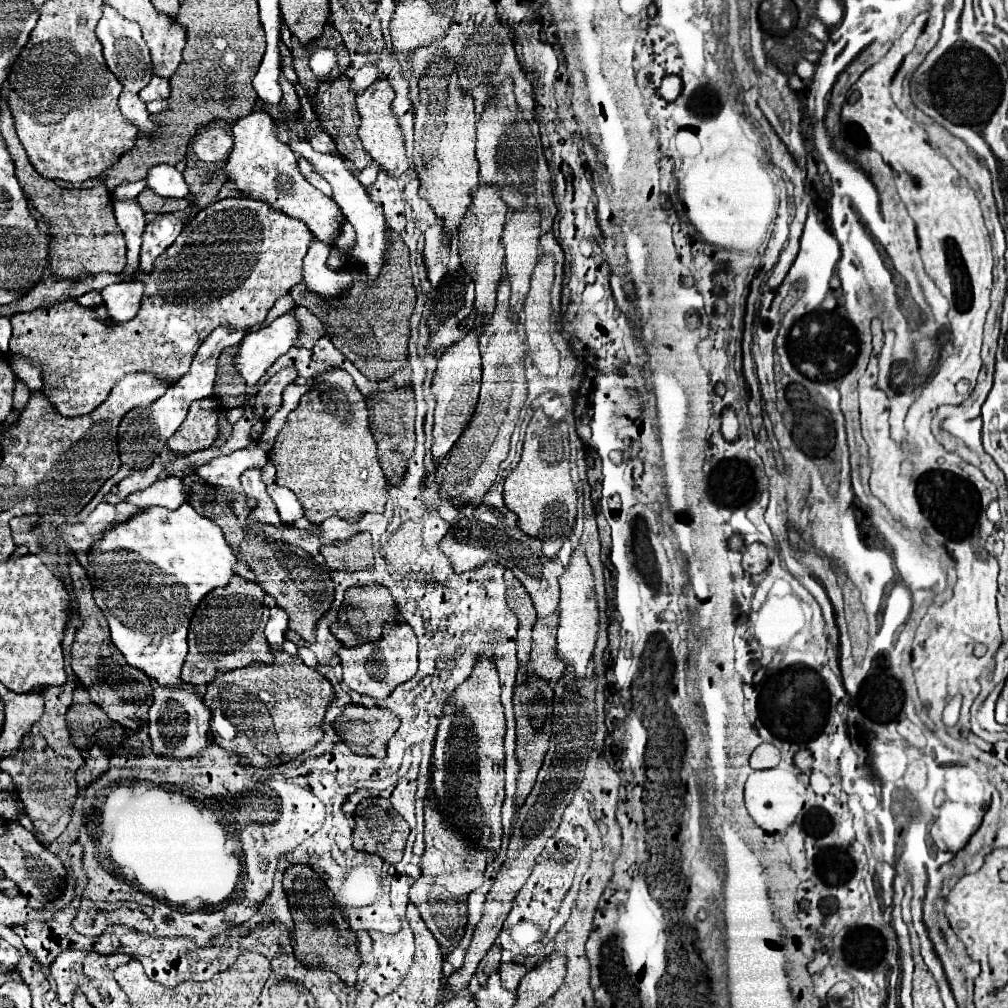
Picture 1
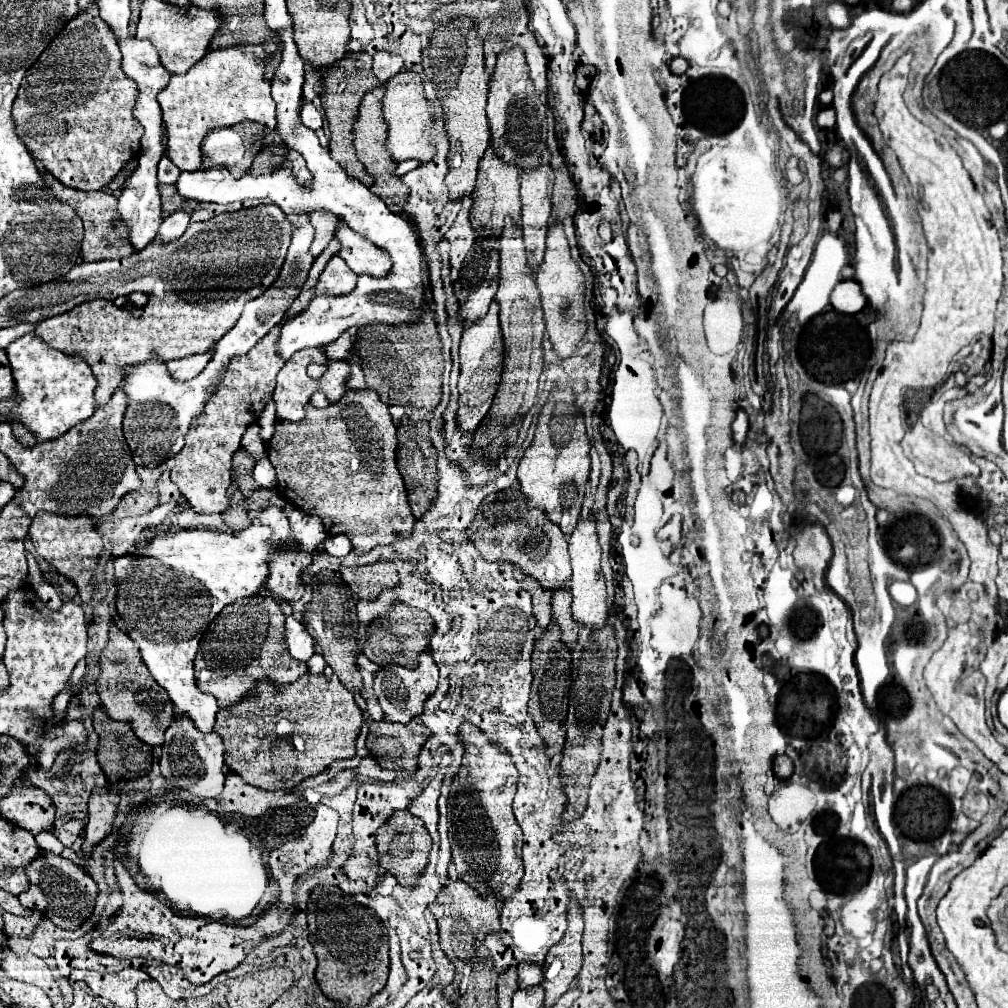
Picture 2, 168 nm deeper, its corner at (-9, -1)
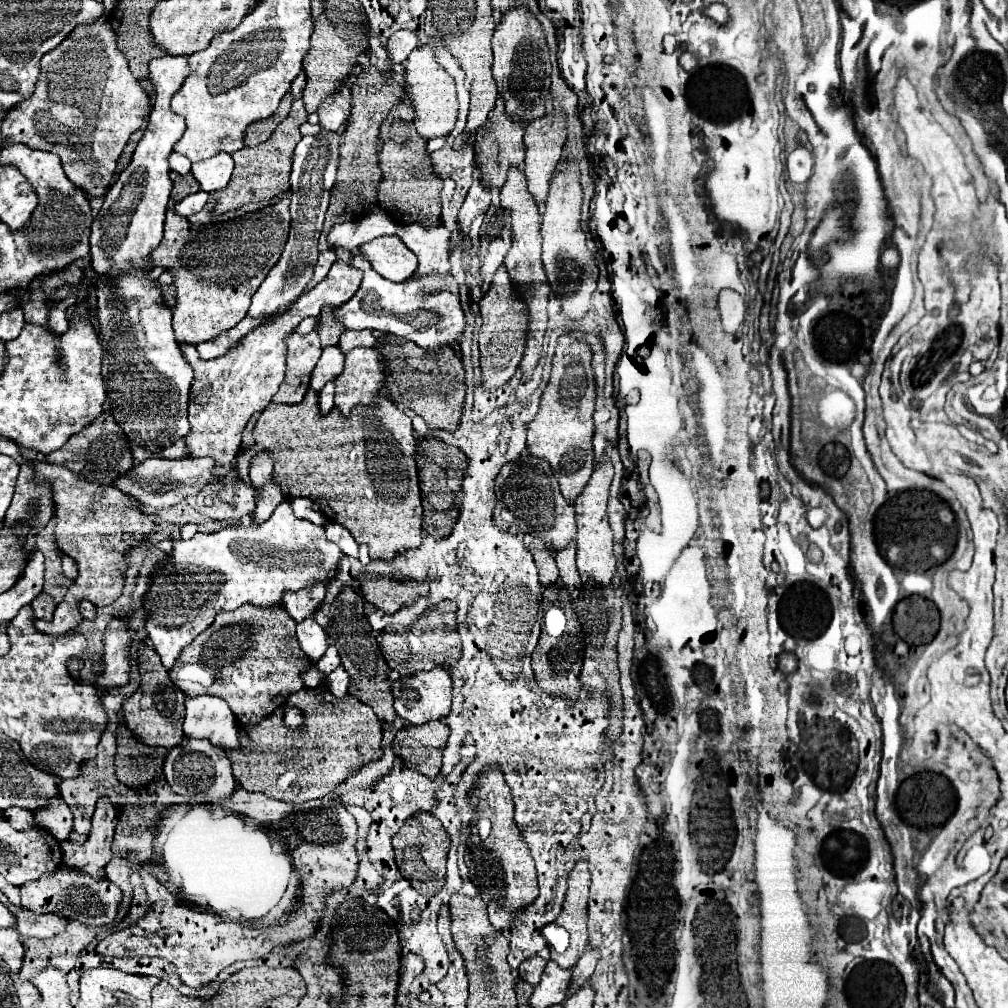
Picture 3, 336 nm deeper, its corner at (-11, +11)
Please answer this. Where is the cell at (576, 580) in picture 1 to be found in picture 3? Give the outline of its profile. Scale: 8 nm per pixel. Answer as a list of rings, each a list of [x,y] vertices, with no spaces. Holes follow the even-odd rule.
[[[604,457],[602,463],[594,469],[586,489],[582,491],[582,495],[578,497],[578,501],[574,505],[576,525],[578,525],[578,533],[576,533],[578,573],[584,581],[590,579],[596,587],[608,587],[616,573],[616,559],[612,555],[612,529],[610,529],[608,517],[606,517],[606,501],[608,501],[608,487],[610,487],[612,475],[614,475],[614,469],[610,465],[610,459]]]

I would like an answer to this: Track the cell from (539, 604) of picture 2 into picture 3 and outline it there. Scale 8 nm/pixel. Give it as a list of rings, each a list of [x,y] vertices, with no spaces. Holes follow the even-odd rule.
[[[524,535],[524,545],[526,549],[532,553],[534,557],[534,563],[538,567],[538,577],[540,577],[540,583],[544,587],[552,585],[558,581],[558,567],[556,567],[556,561],[554,561],[554,555],[548,553],[546,545],[542,541],[538,541],[536,537],[530,537],[530,535]]]

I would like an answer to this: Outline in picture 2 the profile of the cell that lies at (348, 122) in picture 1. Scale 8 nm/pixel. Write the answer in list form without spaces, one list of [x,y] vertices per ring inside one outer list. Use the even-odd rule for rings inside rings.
[[[366,93],[364,101],[362,101],[362,107],[360,107],[360,113],[358,113],[358,121],[354,125],[354,149],[356,149],[356,155],[358,159],[364,163],[366,171],[374,177],[374,185],[370,187],[372,193],[376,193],[386,205],[388,209],[392,209],[394,213],[398,215],[404,215],[404,203],[410,195],[410,189],[402,183],[400,177],[394,175],[394,169],[398,167],[396,161],[390,159],[390,153],[388,149],[384,149],[384,141],[386,141],[386,133],[388,133],[388,125],[384,125],[384,115],[382,115],[382,109],[380,109],[380,97],[376,97],[374,93]]]

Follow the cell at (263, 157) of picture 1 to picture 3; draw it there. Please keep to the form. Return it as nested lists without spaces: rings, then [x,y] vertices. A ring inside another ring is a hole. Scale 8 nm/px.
[[[382,235],[358,247],[364,259],[386,279],[390,281],[406,281],[418,261],[414,253],[398,239],[398,235]]]

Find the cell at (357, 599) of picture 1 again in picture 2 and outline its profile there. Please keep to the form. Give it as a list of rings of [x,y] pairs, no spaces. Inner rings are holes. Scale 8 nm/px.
[[[400,603],[390,611],[390,615],[386,615],[384,619],[376,621],[370,627],[370,633],[368,633],[368,639],[366,639],[366,645],[364,645],[364,655],[380,667],[402,665],[402,667],[408,667],[408,669],[416,669],[418,655],[430,649],[432,633],[434,633],[434,623],[432,623],[432,617],[426,611]]]

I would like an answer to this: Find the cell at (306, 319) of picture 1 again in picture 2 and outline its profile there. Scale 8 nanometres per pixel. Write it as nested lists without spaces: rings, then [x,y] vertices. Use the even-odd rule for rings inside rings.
[[[346,331],[338,341],[332,341],[332,343],[326,345],[328,361],[344,361],[344,359],[348,359],[350,353],[352,353],[352,345],[354,345],[352,335]]]

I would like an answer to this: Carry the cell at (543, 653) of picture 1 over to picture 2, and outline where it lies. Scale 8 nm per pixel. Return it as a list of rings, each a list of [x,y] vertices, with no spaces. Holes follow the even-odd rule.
[[[562,587],[558,591],[554,591],[554,599],[552,599],[552,617],[558,623],[560,631],[562,631],[562,643],[566,647],[574,647],[576,645],[576,635],[578,635],[578,625],[572,617],[570,611],[572,605],[572,595],[568,593],[568,587]]]

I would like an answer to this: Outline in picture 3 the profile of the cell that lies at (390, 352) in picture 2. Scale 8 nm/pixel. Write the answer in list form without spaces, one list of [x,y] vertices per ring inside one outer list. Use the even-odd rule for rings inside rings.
[[[386,335],[376,345],[386,363],[386,389],[396,405],[406,405],[418,413],[432,429],[454,431],[458,427],[464,403],[464,371],[452,347],[442,347],[438,353],[428,353],[408,339]]]

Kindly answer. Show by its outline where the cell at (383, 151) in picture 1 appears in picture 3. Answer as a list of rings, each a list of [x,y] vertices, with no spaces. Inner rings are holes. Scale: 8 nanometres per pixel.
[[[418,47],[408,55],[408,63],[404,69],[404,93],[412,101],[414,127],[420,137],[434,139],[450,135],[458,115],[456,87],[454,79],[434,61],[434,53],[430,47]]]

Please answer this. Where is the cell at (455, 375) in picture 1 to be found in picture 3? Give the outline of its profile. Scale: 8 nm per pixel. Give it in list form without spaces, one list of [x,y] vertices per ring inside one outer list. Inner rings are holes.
[[[502,265],[494,281],[488,289],[488,293],[480,299],[480,331],[478,331],[478,345],[480,345],[480,369],[482,369],[482,387],[486,391],[494,391],[502,387],[518,367],[518,361],[524,353],[526,345],[526,309],[516,293],[514,283],[510,281],[506,267]]]

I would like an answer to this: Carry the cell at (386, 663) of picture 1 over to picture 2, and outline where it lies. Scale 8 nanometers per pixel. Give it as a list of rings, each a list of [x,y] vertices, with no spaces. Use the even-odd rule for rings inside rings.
[[[430,653],[420,655],[420,665],[418,669],[410,671],[400,665],[388,665],[376,673],[374,679],[374,693],[384,709],[386,721],[396,721],[396,723],[410,723],[414,717],[418,717],[424,711],[424,701],[436,691],[438,687],[438,667],[432,659]]]

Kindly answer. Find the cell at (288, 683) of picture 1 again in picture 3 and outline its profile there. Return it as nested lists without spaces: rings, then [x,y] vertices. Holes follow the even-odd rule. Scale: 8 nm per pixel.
[[[324,683],[314,689],[304,687],[290,693],[282,707],[256,725],[242,725],[238,721],[238,737],[240,747],[226,749],[238,785],[242,783],[250,791],[262,791],[268,797],[292,803],[332,793],[334,787],[350,777],[358,767],[382,755],[382,723],[370,705],[364,705],[352,695],[336,699]],[[288,705],[302,711],[302,727],[290,729],[284,725],[284,707]]]

